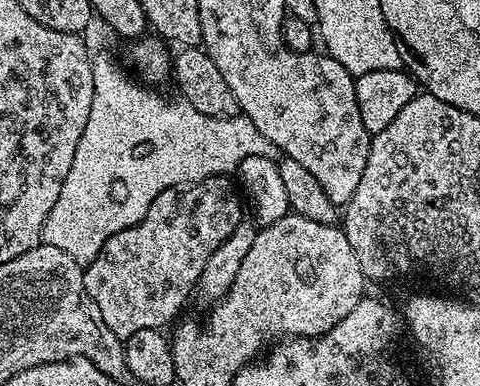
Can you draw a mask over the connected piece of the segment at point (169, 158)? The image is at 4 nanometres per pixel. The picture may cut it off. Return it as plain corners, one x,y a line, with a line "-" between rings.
96,52
91,58
91,66
93,107
89,107
89,123
85,123
85,131
81,131
81,143
77,143
73,167
69,167
69,175
65,175
65,183
61,183
61,195
57,195
57,203
53,203
53,211
49,211
49,219
45,219
43,224
43,241
53,247
61,247
65,255
73,255
78,265
88,265
103,244
117,235
117,231
136,225
161,191
196,185
210,177
234,174
249,155
280,156
279,148
269,143
269,139
265,139
265,135
261,135
247,117
210,117
201,115
201,111
187,101
170,101
159,91
144,87
138,80
130,81
128,70
123,70
107,53

